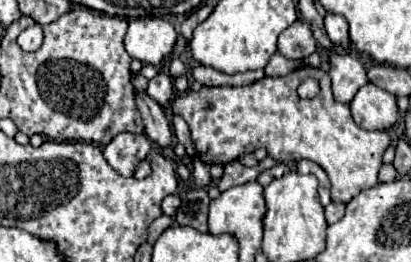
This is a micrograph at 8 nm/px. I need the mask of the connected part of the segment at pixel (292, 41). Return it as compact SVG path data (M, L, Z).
M296 20L278 36L278 52L288 60L304 60L316 52L316 40L306 22Z

